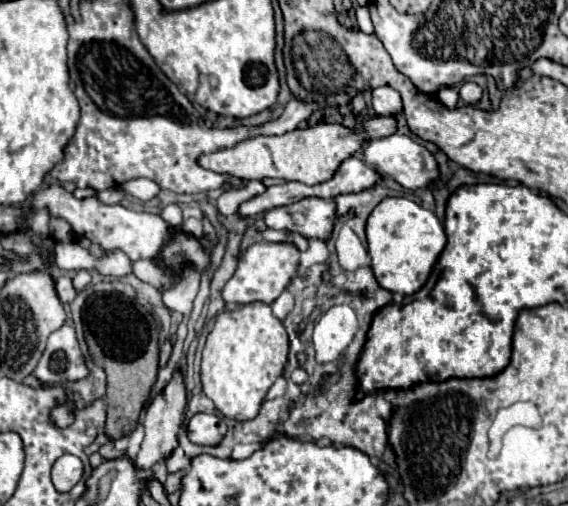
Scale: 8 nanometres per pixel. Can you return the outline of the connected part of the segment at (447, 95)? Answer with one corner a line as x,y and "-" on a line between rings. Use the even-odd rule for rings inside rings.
442,88
440,92
438,92
438,100
446,106
446,108
456,108
456,102
458,102
458,92
456,90
452,90
452,88

